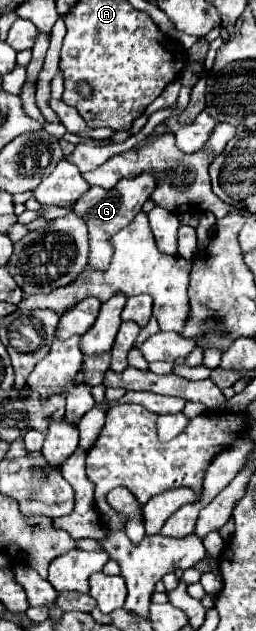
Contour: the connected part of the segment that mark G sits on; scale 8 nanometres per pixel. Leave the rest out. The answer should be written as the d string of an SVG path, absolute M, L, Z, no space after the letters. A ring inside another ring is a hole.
M142 173L134 179L120 179L114 189L102 189L102 187L92 187L76 205L74 213L84 219L88 225L88 235L90 235L90 255L88 255L88 267L94 267L102 271L102 267L108 267L114 249L110 247L110 235L118 233L122 227L126 227L136 213L140 213L144 201L148 201L150 191L156 187L156 177L152 173Z

